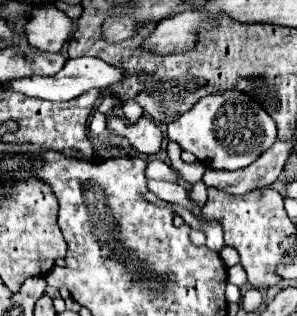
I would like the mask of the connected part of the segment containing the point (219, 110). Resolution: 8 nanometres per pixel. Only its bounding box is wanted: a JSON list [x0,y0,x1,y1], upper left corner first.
[166,88,276,170]

